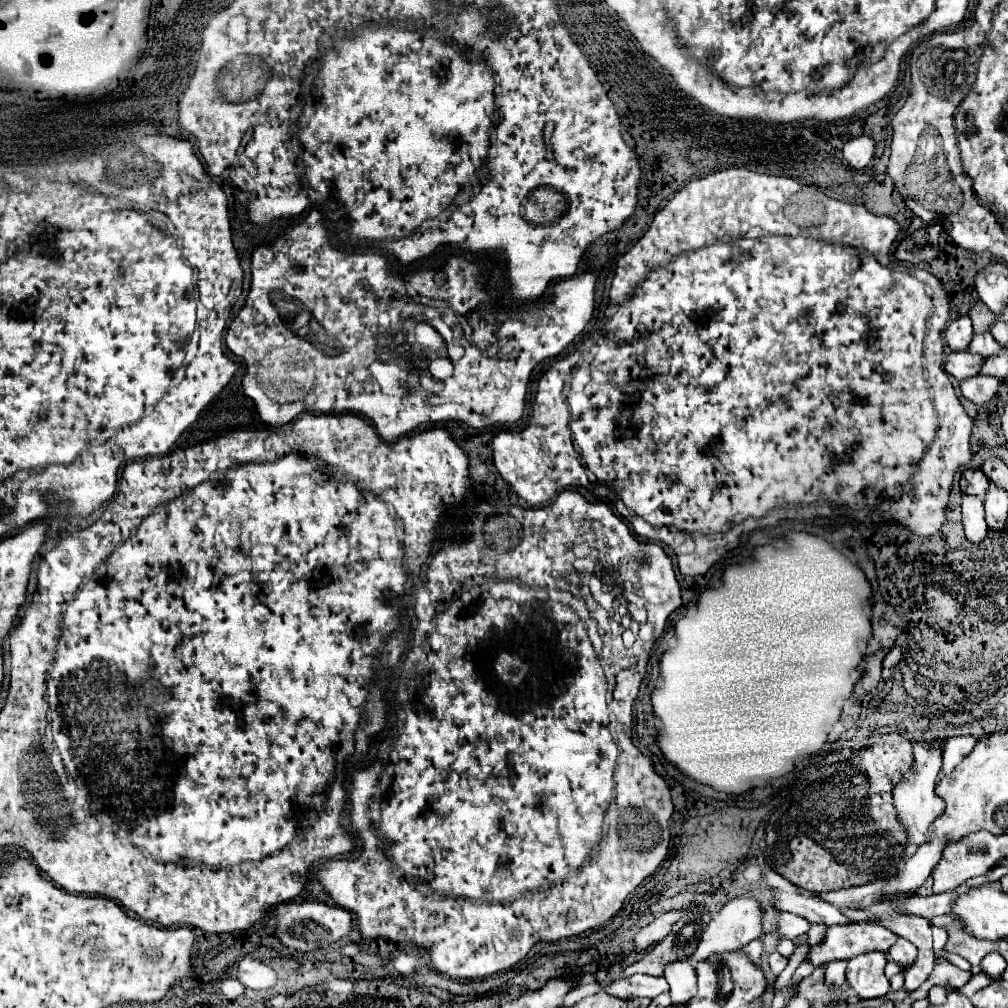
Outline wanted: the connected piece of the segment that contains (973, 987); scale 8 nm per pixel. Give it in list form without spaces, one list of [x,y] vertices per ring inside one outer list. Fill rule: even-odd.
[[[980,972],[980,974],[972,976],[972,980],[970,980],[966,986],[962,986],[962,988],[960,988],[960,992],[962,992],[962,994],[966,994],[966,996],[970,998],[976,990],[986,988],[986,986],[990,986],[990,984],[992,984],[992,982],[990,982],[990,978],[988,978],[984,972]]]

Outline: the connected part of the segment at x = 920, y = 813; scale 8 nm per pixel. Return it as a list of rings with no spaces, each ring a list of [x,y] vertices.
[[[936,740],[930,744],[928,752],[930,752],[930,758],[924,766],[920,766],[918,770],[912,770],[912,772],[906,772],[902,782],[894,786],[892,790],[892,796],[894,796],[894,808],[896,808],[896,816],[900,820],[900,824],[904,826],[906,830],[906,836],[908,836],[908,842],[910,844],[922,844],[926,842],[926,834],[922,832],[922,828],[930,826],[930,822],[934,818],[938,818],[938,814],[944,812],[944,800],[936,796],[934,788],[936,788],[936,782],[938,782],[938,772],[942,768],[942,740]]]

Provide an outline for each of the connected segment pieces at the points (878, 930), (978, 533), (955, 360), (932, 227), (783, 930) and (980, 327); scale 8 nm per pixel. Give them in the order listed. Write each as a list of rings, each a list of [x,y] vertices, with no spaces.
[[[848,924],[848,926],[830,926],[820,944],[814,944],[808,962],[812,966],[822,966],[832,960],[850,960],[858,954],[880,950],[888,952],[894,944],[894,932],[880,924]]]
[[[962,494],[962,522],[964,522],[966,538],[970,542],[984,540],[988,526],[984,520],[984,504],[980,498],[972,494]]]
[[[952,350],[946,360],[946,372],[952,374],[958,382],[976,376],[980,372],[984,358],[980,354],[972,354],[970,350]]]
[[[934,222],[934,224],[928,224],[926,228],[920,228],[916,230],[912,236],[904,238],[894,256],[902,262],[928,262],[932,258],[938,256],[938,238],[940,238],[940,230],[942,230],[942,224],[940,222]]]
[[[780,912],[778,920],[776,920],[776,932],[780,934],[780,938],[790,938],[796,940],[798,936],[806,934],[810,928],[808,920],[790,912]]]
[[[974,302],[974,306],[970,308],[970,318],[974,322],[974,332],[984,332],[990,328],[990,324],[994,322],[994,314],[988,310],[988,306],[984,306],[984,302]]]

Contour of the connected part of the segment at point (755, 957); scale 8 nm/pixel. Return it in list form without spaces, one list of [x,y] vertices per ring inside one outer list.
[[[759,939],[753,940],[749,944],[747,944],[742,951],[745,951],[750,958],[750,960],[755,963],[756,965],[759,965],[761,955],[763,952],[763,944],[762,941]]]

